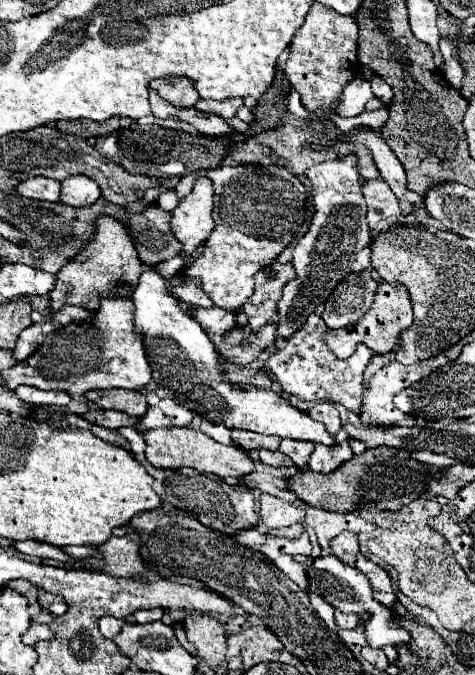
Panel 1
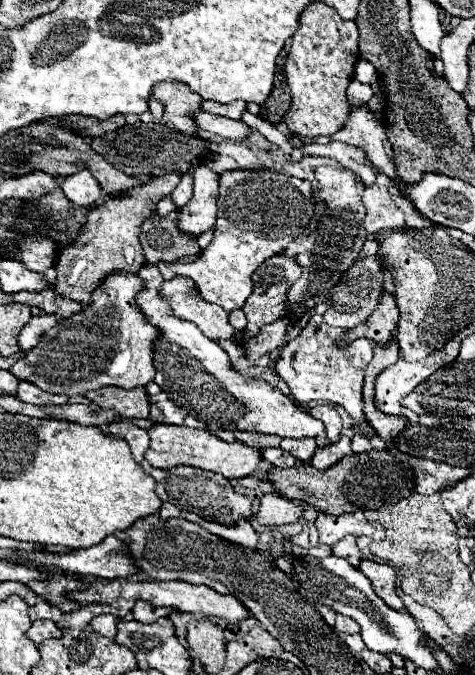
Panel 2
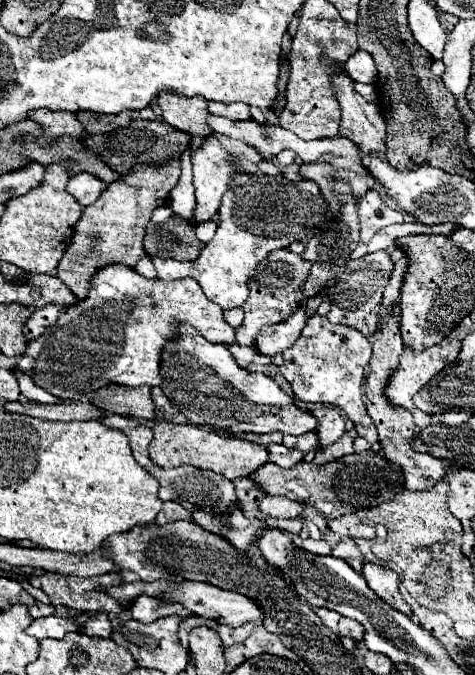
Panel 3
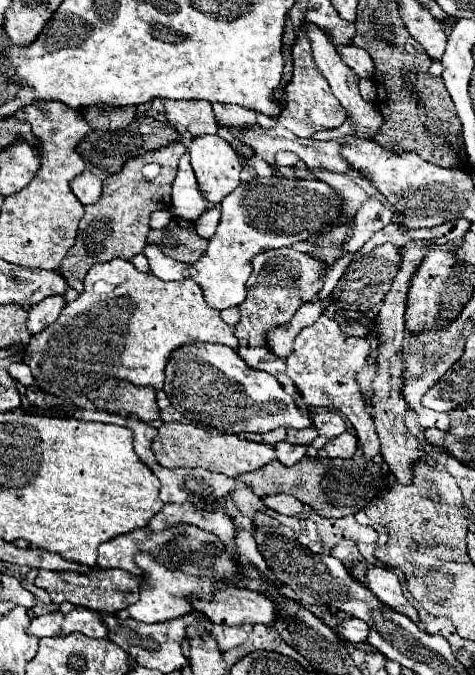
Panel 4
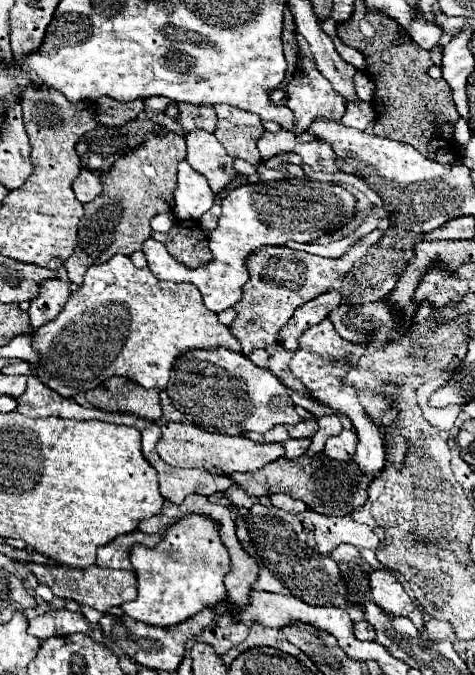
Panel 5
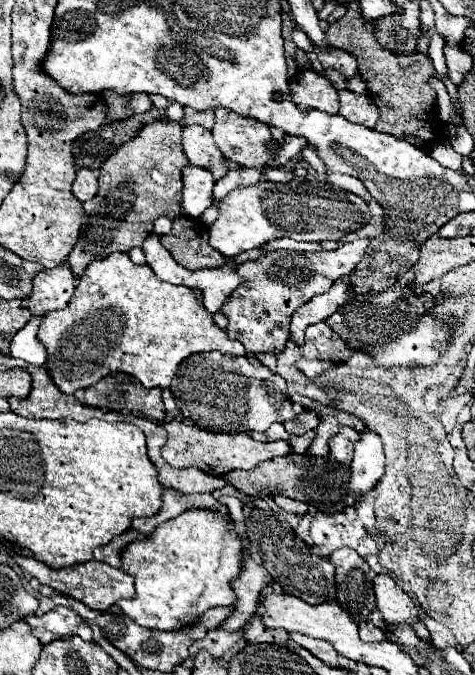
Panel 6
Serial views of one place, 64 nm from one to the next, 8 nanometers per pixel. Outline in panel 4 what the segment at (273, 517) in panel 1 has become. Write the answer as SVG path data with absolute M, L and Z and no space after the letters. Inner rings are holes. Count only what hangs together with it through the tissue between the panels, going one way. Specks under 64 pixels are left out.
M274 494L274 496L266 496L264 504L280 514L286 514L286 516L296 516L304 510L304 504L300 500L296 500L294 496L288 496L288 494Z

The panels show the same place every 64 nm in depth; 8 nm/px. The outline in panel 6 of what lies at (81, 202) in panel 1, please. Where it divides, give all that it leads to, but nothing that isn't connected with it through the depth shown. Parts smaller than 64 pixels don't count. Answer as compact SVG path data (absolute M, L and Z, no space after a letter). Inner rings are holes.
M80 168L76 172L76 180L72 184L72 192L74 196L80 200L80 202L86 202L90 198L96 196L98 192L98 180L96 180L96 174L88 168Z

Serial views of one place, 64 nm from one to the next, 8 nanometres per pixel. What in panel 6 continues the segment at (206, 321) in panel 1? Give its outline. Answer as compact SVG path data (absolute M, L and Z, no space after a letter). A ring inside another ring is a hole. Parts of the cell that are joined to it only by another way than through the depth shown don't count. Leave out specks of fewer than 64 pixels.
M112 252L102 260L88 264L84 274L78 278L72 300L62 310L52 310L44 316L40 324L38 338L48 350L48 370L58 388L66 394L84 390L98 382L110 372L126 372L138 378L146 388L168 388L180 362L192 354L218 350L230 356L244 356L244 346L228 340L226 330L218 328L212 320L212 314L192 296L190 288L174 286L164 280L158 280L148 264L134 264L124 252Z

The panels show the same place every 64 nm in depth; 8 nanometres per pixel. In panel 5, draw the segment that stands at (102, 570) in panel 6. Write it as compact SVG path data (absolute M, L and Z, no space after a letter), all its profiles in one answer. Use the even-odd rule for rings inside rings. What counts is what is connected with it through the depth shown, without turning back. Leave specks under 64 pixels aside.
M28 564L28 570L38 578L40 584L52 588L54 596L74 600L78 604L92 606L100 612L108 612L112 606L136 598L136 576L132 570L112 570L92 564L90 568L68 568L68 566L46 566L46 564Z

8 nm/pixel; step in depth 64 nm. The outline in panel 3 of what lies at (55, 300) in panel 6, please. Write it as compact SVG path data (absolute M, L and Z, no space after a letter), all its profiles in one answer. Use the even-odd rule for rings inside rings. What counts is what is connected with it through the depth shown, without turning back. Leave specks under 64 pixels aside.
M46 304L44 308L36 308L28 318L28 322L24 324L24 334L28 336L28 340L32 340L34 336L40 336L48 326L52 326L58 320L60 312L62 312L62 306L58 304Z

